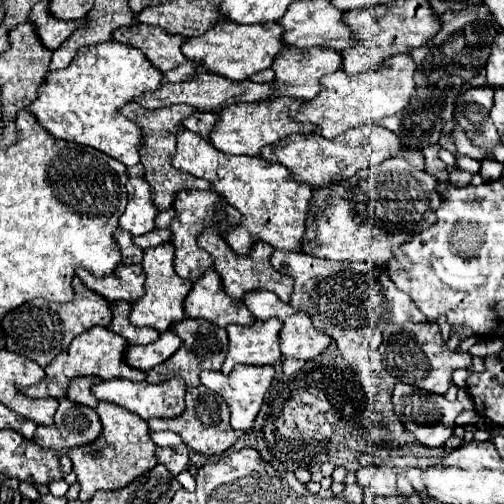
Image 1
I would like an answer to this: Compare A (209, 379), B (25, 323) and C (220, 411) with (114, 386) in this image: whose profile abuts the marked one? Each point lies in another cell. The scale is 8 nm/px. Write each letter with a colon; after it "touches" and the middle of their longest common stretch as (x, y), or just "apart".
A: apart
B: apart
C: touches (175, 415)

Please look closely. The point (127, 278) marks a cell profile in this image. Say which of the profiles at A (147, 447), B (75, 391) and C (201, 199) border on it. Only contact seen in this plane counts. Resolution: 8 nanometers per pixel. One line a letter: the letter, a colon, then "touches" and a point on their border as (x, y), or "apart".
A: apart
B: apart
C: apart

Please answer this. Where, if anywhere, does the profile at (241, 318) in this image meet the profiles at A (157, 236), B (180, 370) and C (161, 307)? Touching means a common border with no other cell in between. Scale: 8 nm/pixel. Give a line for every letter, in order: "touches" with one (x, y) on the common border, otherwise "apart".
A: apart
B: touches (206, 319)
C: touches (184, 300)

